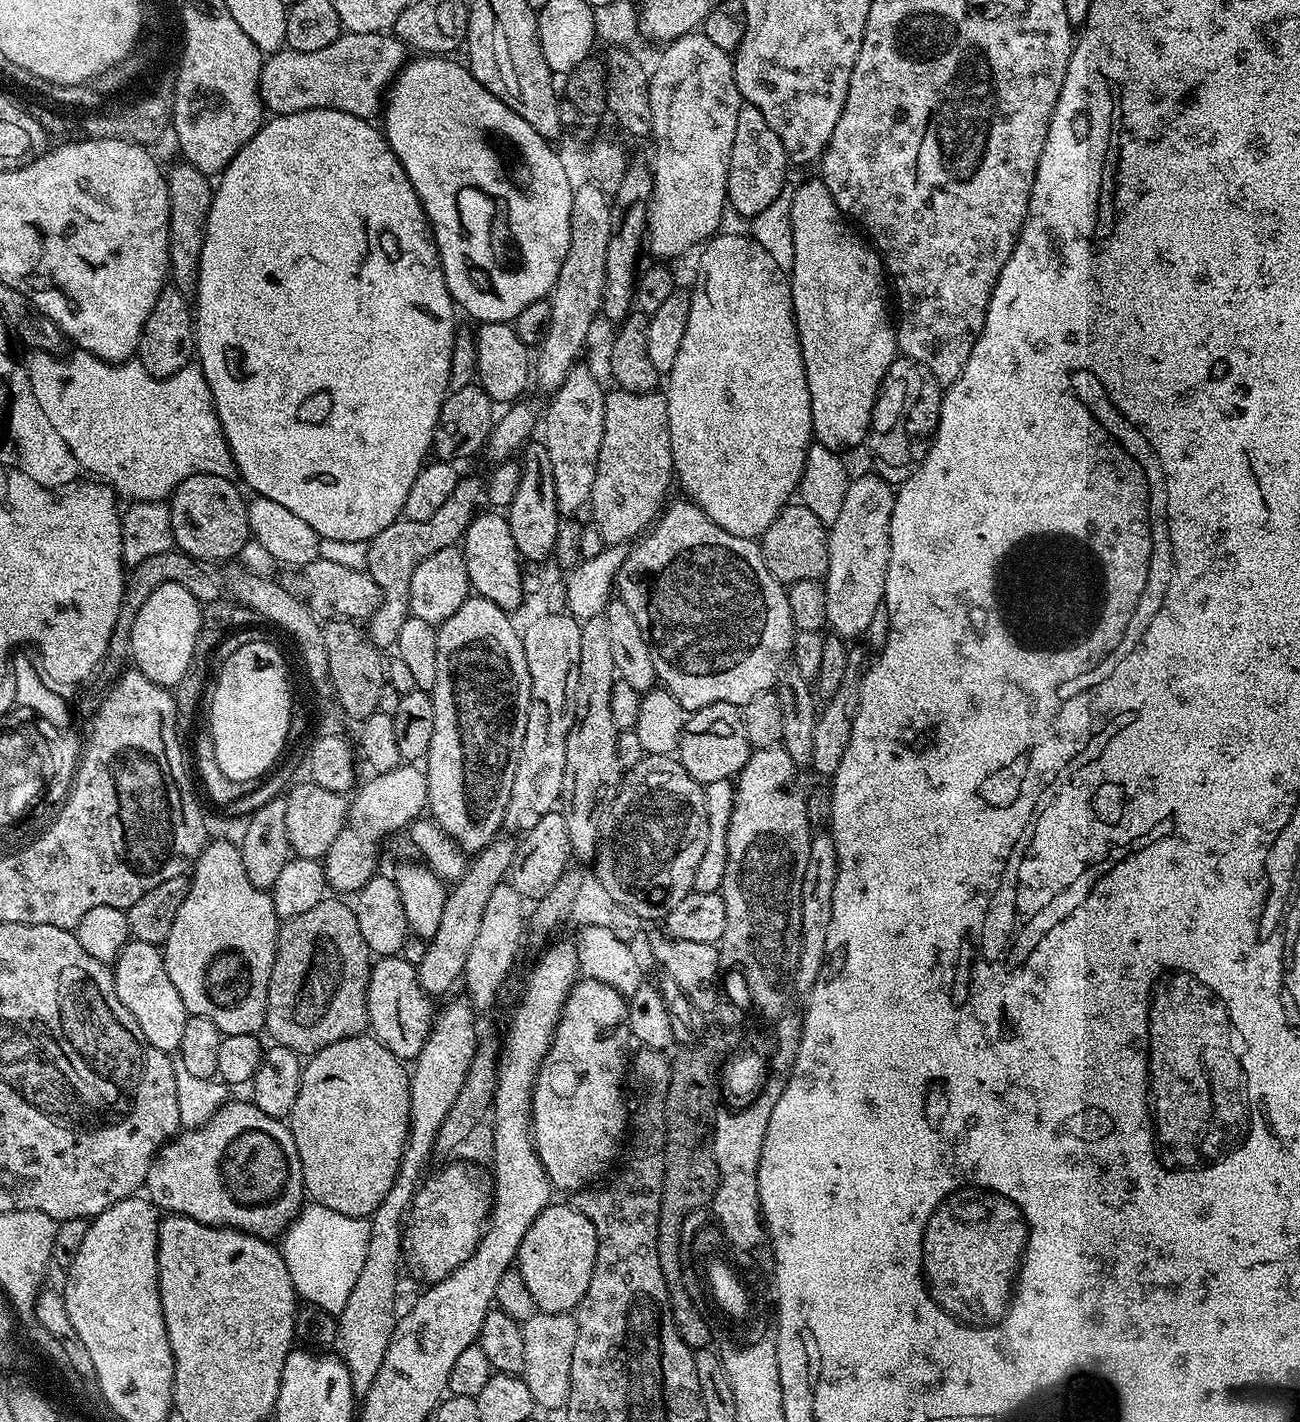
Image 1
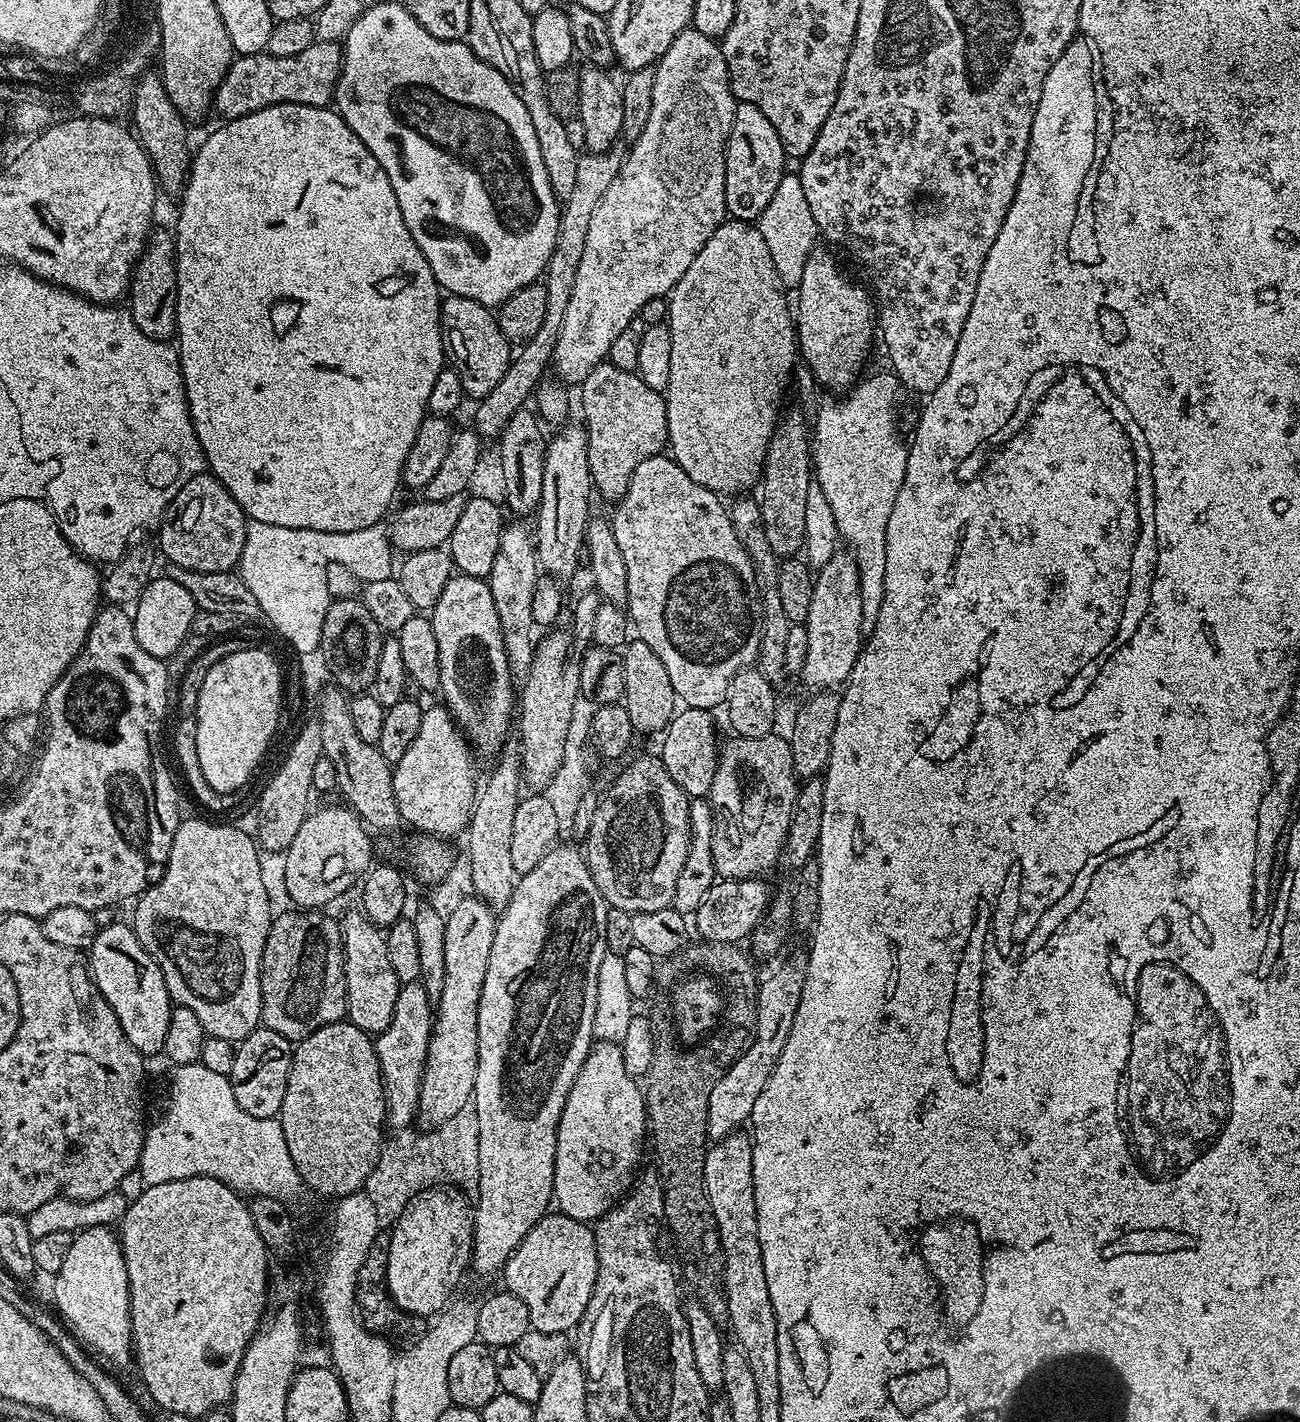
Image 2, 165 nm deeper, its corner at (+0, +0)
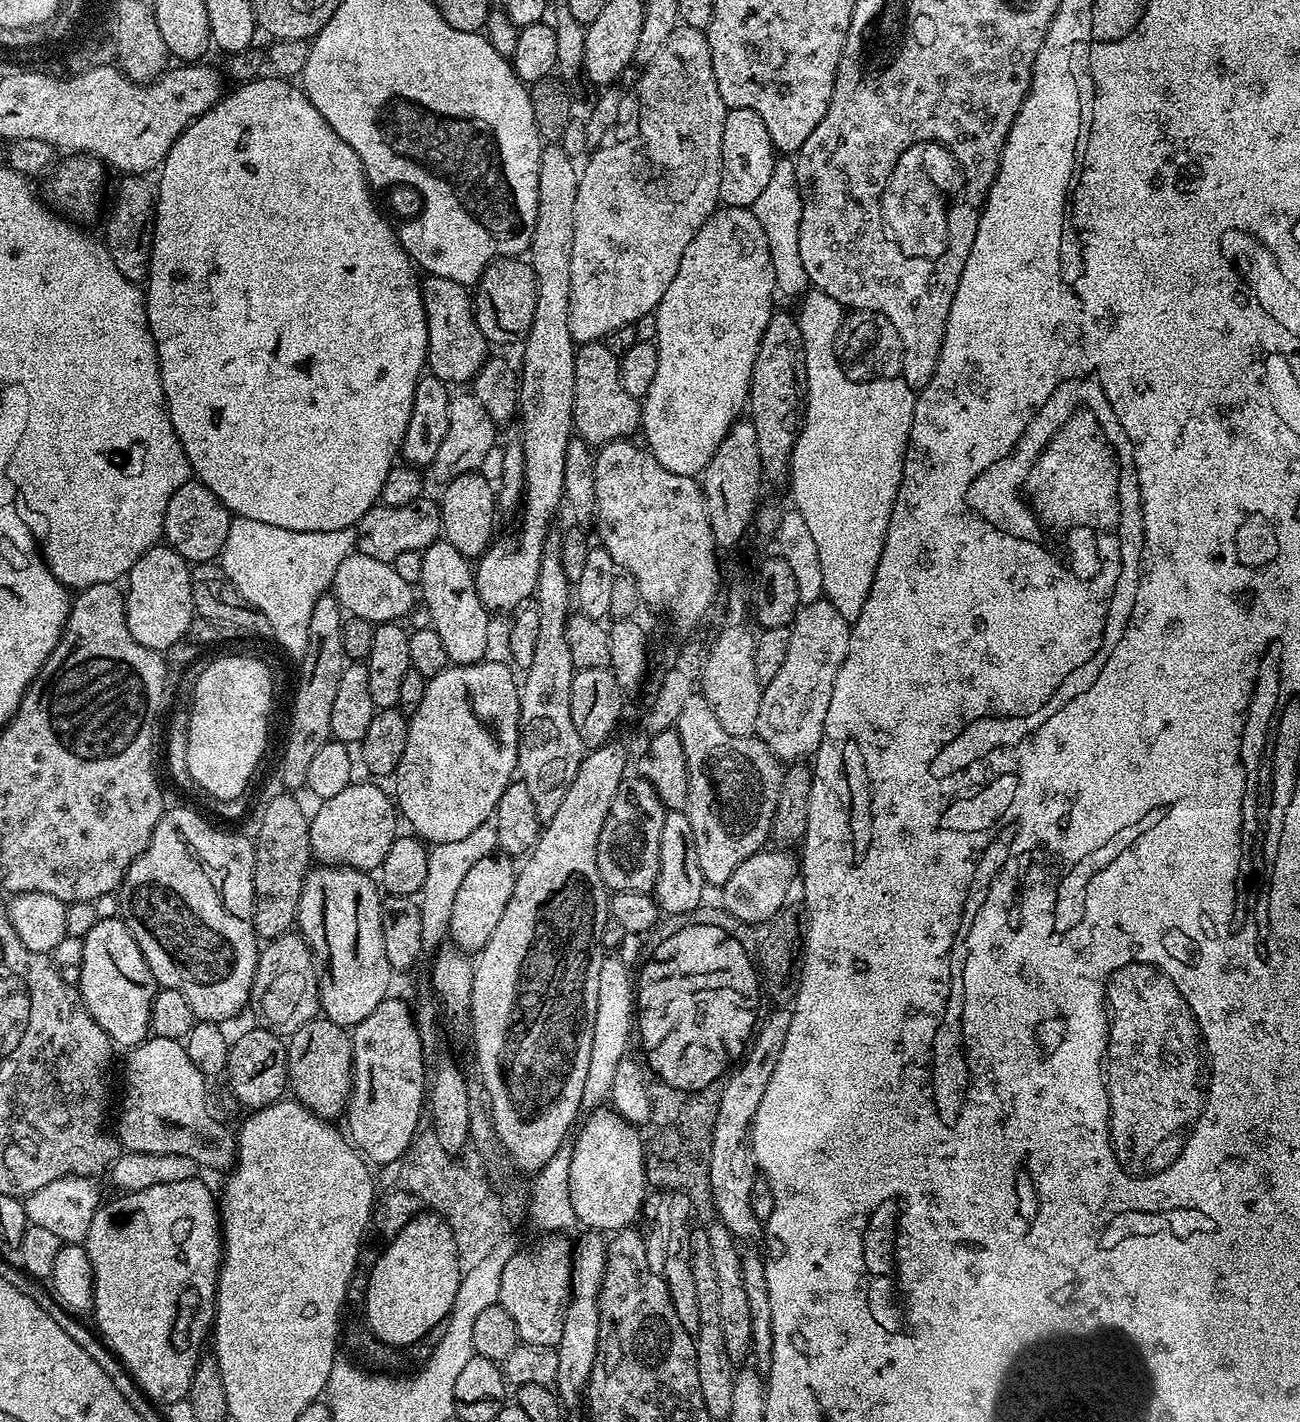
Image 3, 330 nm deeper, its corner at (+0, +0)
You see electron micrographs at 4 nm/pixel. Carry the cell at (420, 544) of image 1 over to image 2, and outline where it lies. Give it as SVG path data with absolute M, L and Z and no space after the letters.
M617 140L605 152L586 152L578 158L577 178L574 181L573 193L570 194L568 200L563 201L558 242L554 246L554 254L550 254L548 268L543 274L542 283L546 290L546 318L542 321L542 327L534 334L534 338L530 338L524 344L519 345L518 351L513 355L510 366L506 370L506 374L502 374L502 382L498 382L498 386L494 386L494 390L490 390L490 394L486 394L486 398L482 398L475 405L476 413L472 416L471 427L480 436L481 441L499 441L501 434L506 430L506 422L510 422L510 418L514 416L518 409L525 407L533 399L536 388L547 373L544 371L547 368L549 371L552 364L552 355L558 342L558 334L562 334L562 318L566 318L566 306L570 303L571 292L574 291L574 277L578 274L578 266L582 262L582 246L586 246L586 230L590 230L590 214L594 214L598 202L602 202L602 194L606 192L610 182L614 180L620 171L620 165L624 163L627 156L627 149L628 146L625 141Z

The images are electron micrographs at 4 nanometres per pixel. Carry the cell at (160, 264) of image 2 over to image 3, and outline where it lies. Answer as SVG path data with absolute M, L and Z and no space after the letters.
M136 174L119 177L120 185L112 196L112 209L104 224L103 243L106 245L114 266L122 273L122 278L140 282L148 275L148 263L152 253L152 226L154 223L154 192L148 188L147 179Z

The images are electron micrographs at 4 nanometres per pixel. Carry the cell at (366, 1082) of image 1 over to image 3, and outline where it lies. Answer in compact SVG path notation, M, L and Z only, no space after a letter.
M317 1018L306 1022L301 1028L287 1037L288 1049L288 1088L291 1095L308 1108L315 1116L329 1122L335 1116L343 1117L348 1106L348 1092L352 1088L352 1042L349 1033L327 1018Z

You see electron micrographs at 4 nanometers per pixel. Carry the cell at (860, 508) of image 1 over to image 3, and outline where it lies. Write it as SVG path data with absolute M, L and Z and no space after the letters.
M826 598L818 599L812 604L804 604L797 611L796 617L792 619L788 634L786 662L782 662L782 670L774 674L769 684L763 685L755 730L755 735L776 755L777 760L800 762L811 757L818 750L826 722L826 710L830 710L834 682L846 658L849 631L849 621L844 620L842 614L838 614L838 610L834 610L834 606Z

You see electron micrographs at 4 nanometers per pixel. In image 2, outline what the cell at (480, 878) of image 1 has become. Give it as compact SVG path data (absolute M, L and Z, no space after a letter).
M415 980L401 987L398 1002L394 1004L394 1018L390 1026L375 1037L380 1076L384 1080L384 1101L388 1111L386 1124L389 1129L404 1128L412 1119L417 1119L419 1088L432 1037L433 1019L434 1001L426 994L426 986Z

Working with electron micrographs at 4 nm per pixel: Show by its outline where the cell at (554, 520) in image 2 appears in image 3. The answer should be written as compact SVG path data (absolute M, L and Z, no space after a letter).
M548 542L544 546L538 570L538 582L534 599L538 606L538 646L534 646L534 662L523 673L520 690L520 749L516 755L518 776L523 780L526 790L530 790L530 798L534 798L534 810L541 822L554 818L558 806L562 806L562 798L566 798L566 790L570 790L570 782L580 769L580 763L586 755L586 745L578 738L578 730L574 730L574 718L570 718L570 686L572 685L573 666L570 658L570 646L566 646L566 626L570 615L570 581L563 569L560 557L560 544Z

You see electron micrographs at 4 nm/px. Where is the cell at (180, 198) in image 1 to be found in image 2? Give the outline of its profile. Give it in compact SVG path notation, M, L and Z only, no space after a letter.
M150 73L141 75L136 83L130 113L136 124L134 134L151 158L152 171L156 175L161 191L178 196L183 193L188 183L188 172L191 168L192 148L191 146L189 148L186 138L188 126L170 100L163 79L157 73L154 73L155 75Z

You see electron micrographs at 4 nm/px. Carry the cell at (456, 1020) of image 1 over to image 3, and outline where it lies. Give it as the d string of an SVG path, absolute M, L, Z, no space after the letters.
M493 854L479 859L466 873L458 894L454 897L453 909L450 912L448 935L451 943L465 954L479 954L486 946L494 926L498 926L510 894L514 894L514 882L517 869L512 868L513 861L504 854Z

